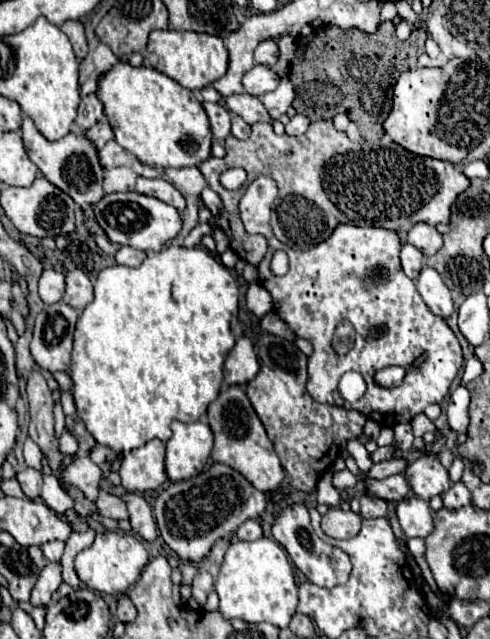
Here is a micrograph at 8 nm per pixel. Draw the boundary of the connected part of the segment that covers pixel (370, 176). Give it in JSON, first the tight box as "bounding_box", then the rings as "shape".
{"bounding_box":[199,121,469,265],"shape":[[[315,121],[311,123],[309,131],[301,137],[291,137],[291,135],[275,135],[273,127],[269,123],[255,123],[253,133],[249,139],[241,141],[233,135],[225,139],[225,151],[227,155],[223,159],[209,157],[199,165],[199,171],[207,179],[209,187],[217,191],[223,199],[223,213],[217,219],[217,225],[227,233],[231,249],[239,255],[239,259],[259,265],[263,255],[265,255],[265,237],[263,235],[249,235],[239,221],[239,197],[233,197],[237,193],[229,193],[227,189],[221,187],[219,175],[227,169],[233,167],[243,167],[247,171],[249,179],[255,179],[255,175],[267,175],[271,177],[277,187],[279,187],[279,199],[277,199],[277,211],[273,215],[273,227],[277,239],[297,251],[309,249],[325,239],[331,237],[333,229],[341,223],[345,225],[359,225],[359,227],[383,227],[391,229],[397,233],[407,233],[415,223],[429,223],[429,225],[439,225],[439,223],[449,223],[449,207],[453,205],[455,197],[467,189],[469,179],[459,171],[457,165],[431,159],[431,157],[421,157],[415,153],[409,153],[401,145],[389,141],[385,137],[385,147],[381,143],[375,143],[375,147],[367,147],[365,141],[351,141],[347,133],[337,131],[331,121]]]}

